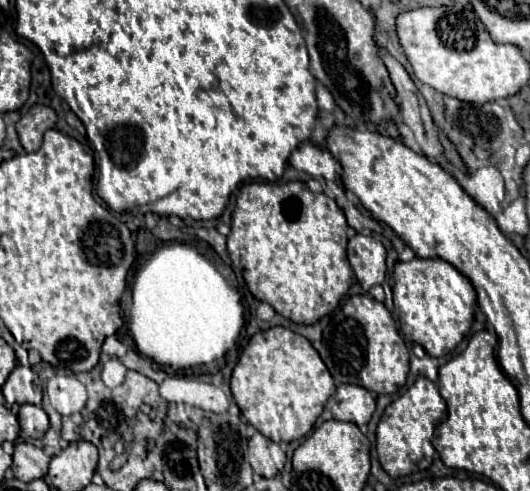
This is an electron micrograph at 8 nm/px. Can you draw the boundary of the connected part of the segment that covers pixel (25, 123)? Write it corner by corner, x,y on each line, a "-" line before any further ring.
34,105
18,123
16,123
16,131
18,131
18,139
22,143
22,147
28,153
34,153
40,149
42,145
42,135
44,131
52,129
56,125
56,113
52,107
46,105

